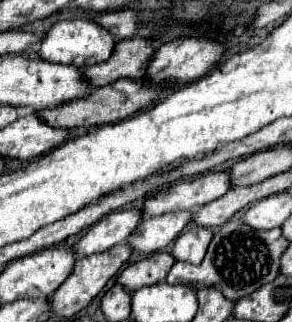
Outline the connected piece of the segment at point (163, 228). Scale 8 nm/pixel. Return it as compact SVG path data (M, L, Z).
M171 212L155 218L145 218L129 236L129 246L135 254L153 254L165 250L189 224L191 212Z

